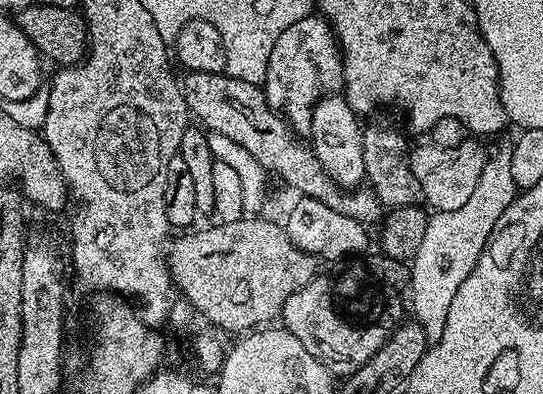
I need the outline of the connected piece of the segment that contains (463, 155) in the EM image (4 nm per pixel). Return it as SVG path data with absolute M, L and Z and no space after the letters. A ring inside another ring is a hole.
M466 138L458 148L440 148L438 144L426 142L410 151L411 174L415 174L424 203L433 212L455 211L474 193L487 161L487 153L476 142L476 139Z

